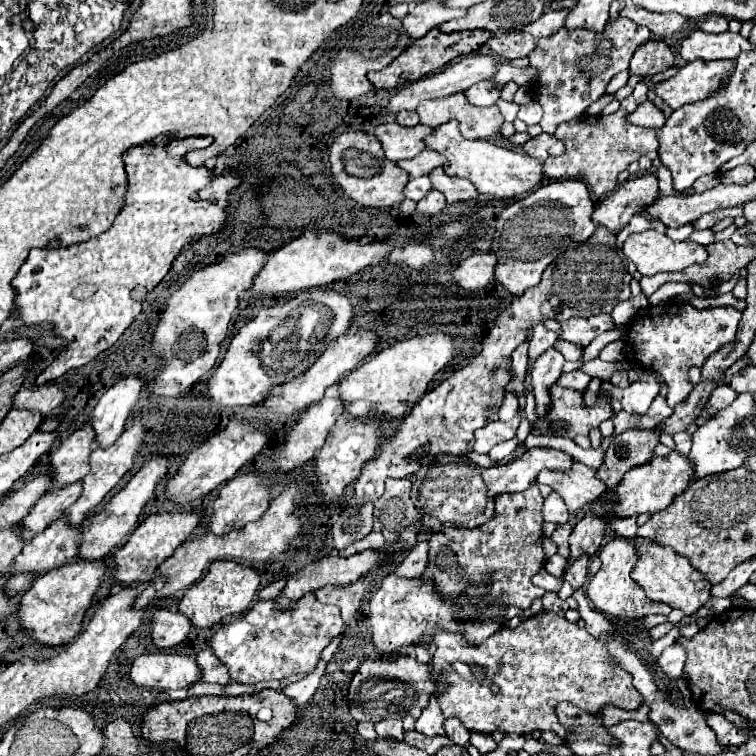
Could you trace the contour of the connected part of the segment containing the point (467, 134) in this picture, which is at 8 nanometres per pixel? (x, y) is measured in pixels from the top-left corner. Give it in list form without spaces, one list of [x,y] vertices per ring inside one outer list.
[[[464,94],[424,100],[416,108],[416,112],[420,116],[420,124],[438,128],[440,124],[456,120],[460,134],[464,138],[480,138],[480,140],[490,140],[498,136],[500,124],[504,122],[496,106],[490,108],[470,106]]]

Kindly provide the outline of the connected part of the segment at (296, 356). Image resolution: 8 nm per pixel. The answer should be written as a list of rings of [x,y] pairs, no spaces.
[[[306,290],[298,292],[296,298],[290,298],[282,304],[276,304],[272,308],[262,308],[254,320],[250,320],[230,342],[228,352],[216,372],[210,376],[206,388],[208,396],[218,402],[220,406],[252,406],[260,404],[268,390],[284,384],[300,374],[306,372],[314,364],[314,360],[324,352],[328,342],[334,342],[340,334],[344,334],[350,326],[350,320],[354,316],[354,308],[350,300],[342,294],[336,294],[332,290]]]

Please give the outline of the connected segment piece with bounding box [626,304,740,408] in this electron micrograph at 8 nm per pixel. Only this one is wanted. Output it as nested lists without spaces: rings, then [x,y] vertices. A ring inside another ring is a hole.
[[[690,304],[648,306],[646,310],[638,312],[628,326],[626,356],[632,362],[638,360],[644,370],[664,376],[668,384],[666,400],[674,408],[678,402],[687,398],[694,387],[688,382],[688,368],[702,366],[712,352],[732,342],[738,322],[740,310],[736,310],[734,306],[712,306],[704,310],[696,310]]]

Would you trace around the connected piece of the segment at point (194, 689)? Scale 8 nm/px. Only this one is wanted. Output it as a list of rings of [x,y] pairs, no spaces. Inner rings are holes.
[[[196,682],[194,686],[190,686],[188,688],[188,692],[192,694],[192,696],[202,696],[202,694],[218,694],[218,696],[222,696],[224,694],[224,686],[220,686],[220,684],[210,684],[210,682]]]

